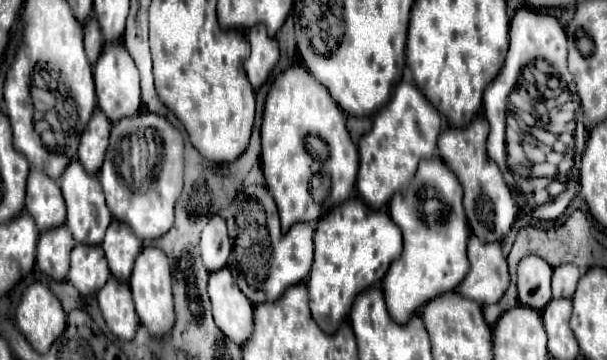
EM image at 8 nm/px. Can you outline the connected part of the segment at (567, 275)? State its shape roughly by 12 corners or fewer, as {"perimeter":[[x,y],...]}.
{"perimeter":[[577,265],[553,269],[553,297],[573,297],[581,273]]}

